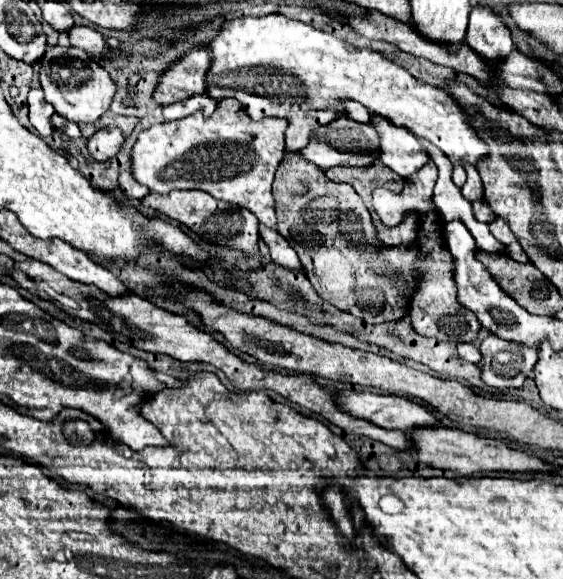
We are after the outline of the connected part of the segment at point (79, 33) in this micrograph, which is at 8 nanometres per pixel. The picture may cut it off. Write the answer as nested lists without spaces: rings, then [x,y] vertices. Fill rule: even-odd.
[[[72,26],[72,30],[68,30],[66,34],[74,48],[80,48],[90,56],[102,54],[106,50],[106,38],[88,26]]]

